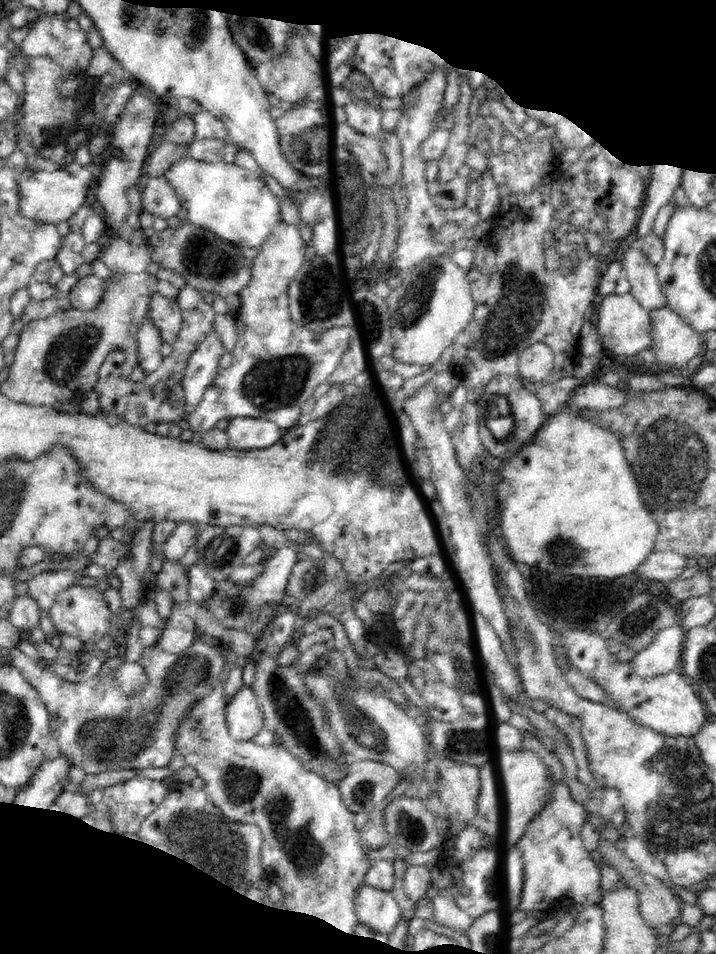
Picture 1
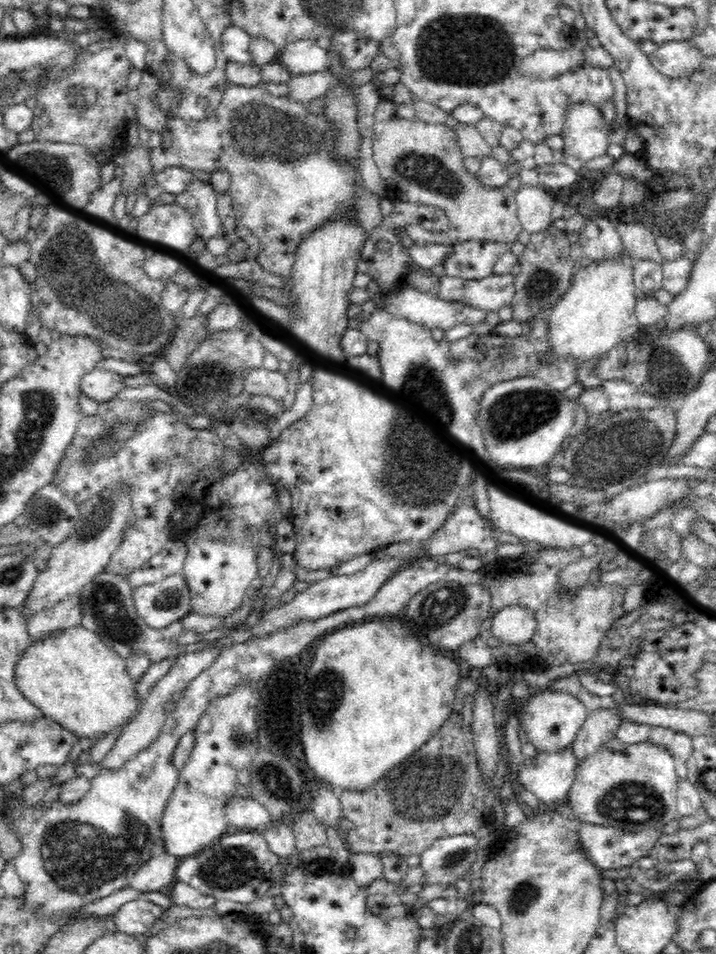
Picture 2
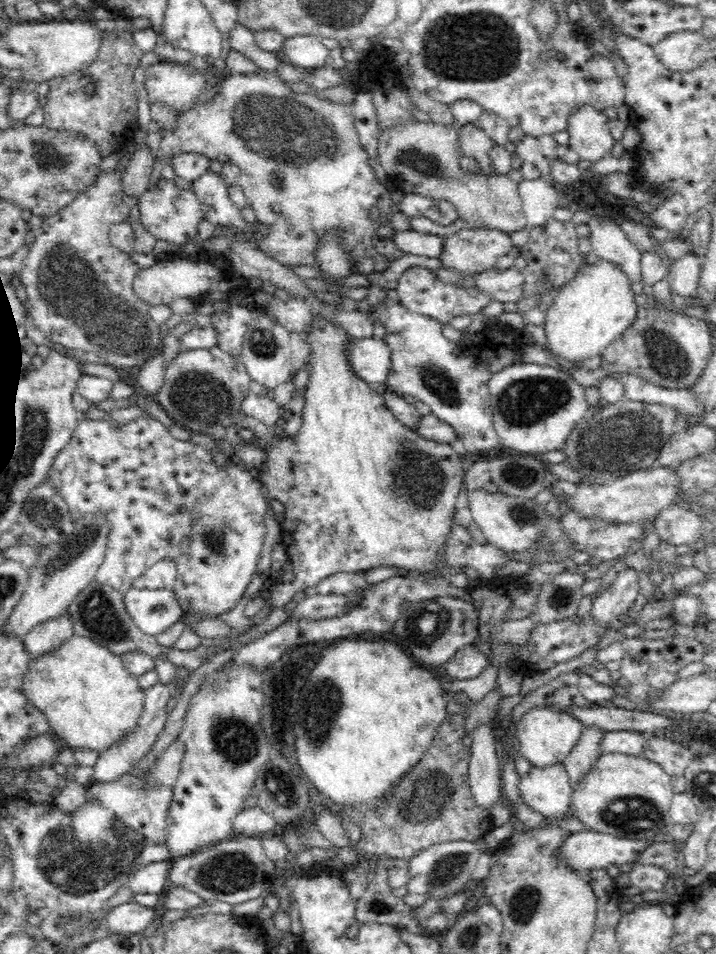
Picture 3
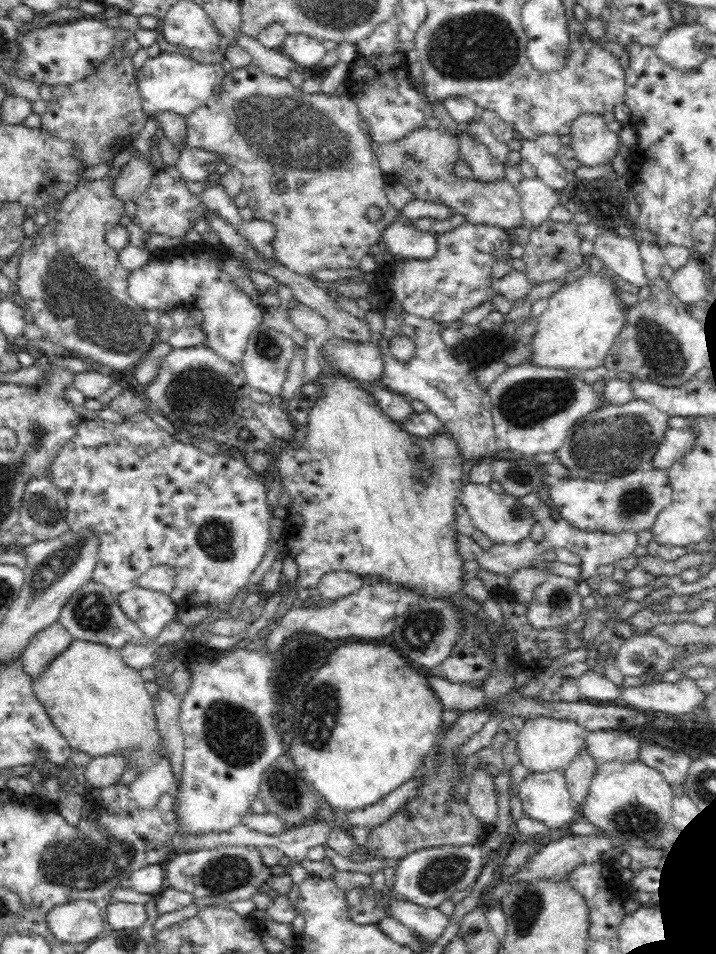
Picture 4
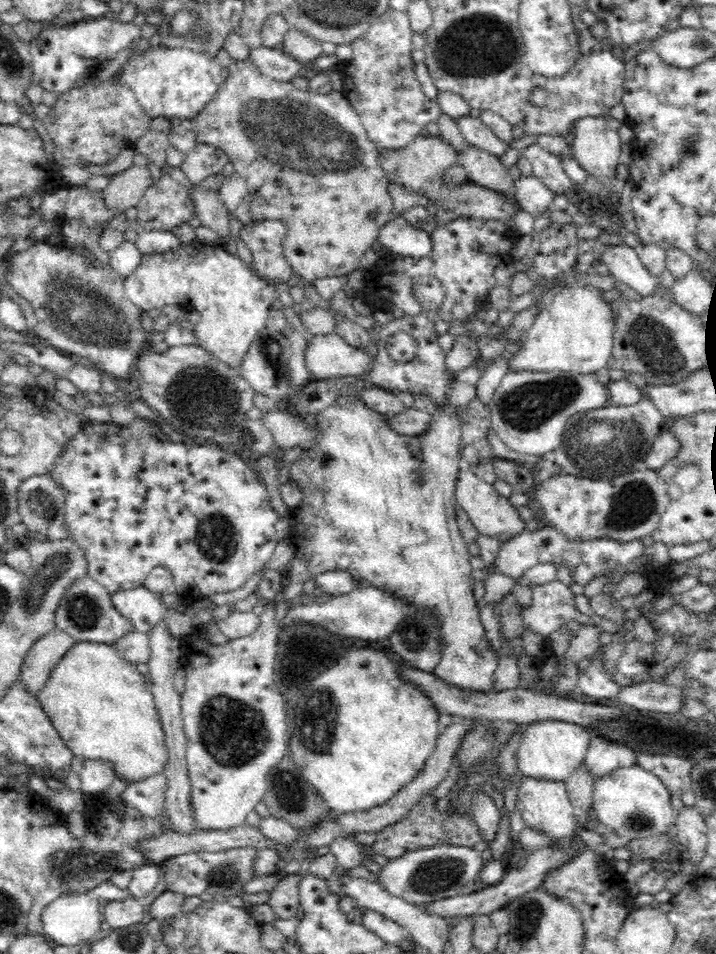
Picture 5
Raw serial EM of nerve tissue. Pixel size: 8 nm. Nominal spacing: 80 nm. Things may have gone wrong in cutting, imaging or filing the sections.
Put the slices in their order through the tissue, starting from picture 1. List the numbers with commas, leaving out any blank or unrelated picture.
1, 2, 3, 4, 5

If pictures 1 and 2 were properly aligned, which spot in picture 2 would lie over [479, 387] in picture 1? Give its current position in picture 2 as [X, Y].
[479, 578]

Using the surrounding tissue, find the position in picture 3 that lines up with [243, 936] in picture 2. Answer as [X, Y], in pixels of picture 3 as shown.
[241, 939]

